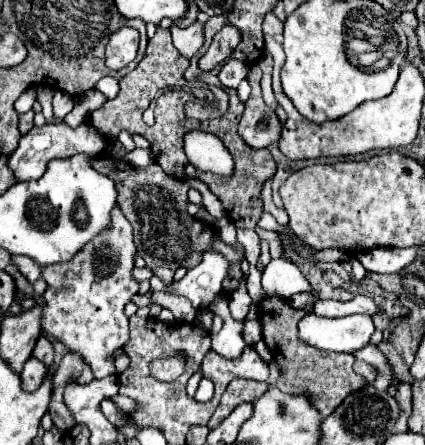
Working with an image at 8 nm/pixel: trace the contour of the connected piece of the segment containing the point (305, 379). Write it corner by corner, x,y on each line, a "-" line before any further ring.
266,296
258,304
258,320
262,324
262,340
266,342
270,352
274,352
274,360
280,366
280,376
276,386
286,394
310,394
322,418
326,418
342,404
342,400
348,394
368,386
368,382
364,376
352,370
354,364
352,354
334,354
334,352
318,350
312,348
310,344
304,344
304,340
300,340
298,322
312,312
312,304
314,300
310,300
306,308
296,310
290,304
290,300
284,300
280,296

